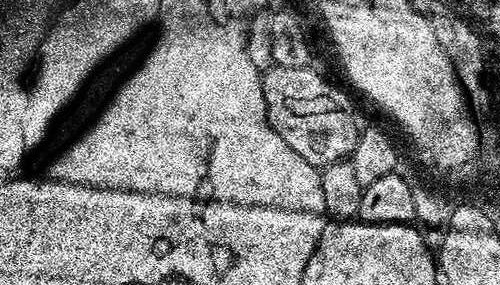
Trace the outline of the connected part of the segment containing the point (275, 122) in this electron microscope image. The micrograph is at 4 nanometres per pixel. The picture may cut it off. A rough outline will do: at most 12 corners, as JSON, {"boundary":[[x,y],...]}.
{"boundary":[[311,65],[263,71],[268,123],[311,166],[351,159],[351,100]]}

